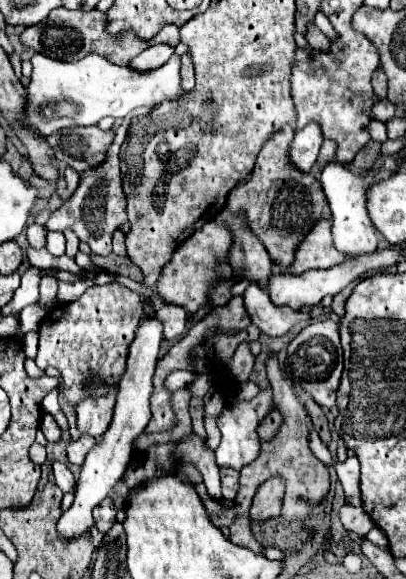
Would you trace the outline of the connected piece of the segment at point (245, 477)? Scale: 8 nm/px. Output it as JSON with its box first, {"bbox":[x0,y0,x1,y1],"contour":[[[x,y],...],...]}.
{"bbox":[229,353,329,554],"contour":[[[271,353],[265,361],[267,365],[267,379],[273,387],[273,397],[277,407],[281,409],[281,415],[285,419],[283,427],[279,429],[277,437],[273,441],[263,441],[261,443],[261,453],[255,459],[255,463],[243,467],[241,471],[241,487],[235,499],[235,511],[239,513],[239,519],[229,527],[229,541],[231,543],[252,550],[256,554],[261,554],[264,551],[263,546],[253,537],[249,524],[249,507],[251,507],[251,499],[257,491],[257,487],[275,477],[281,475],[287,485],[285,485],[285,501],[283,501],[283,511],[281,517],[285,521],[303,521],[309,513],[309,509],[313,509],[315,505],[319,505],[323,501],[323,497],[329,491],[329,471],[327,465],[323,465],[315,455],[311,455],[311,449],[307,447],[307,439],[309,439],[309,429],[307,429],[307,411],[305,407],[299,403],[299,399],[293,393],[293,385],[289,379],[283,377],[281,369],[279,369],[279,361],[277,355]]]}

